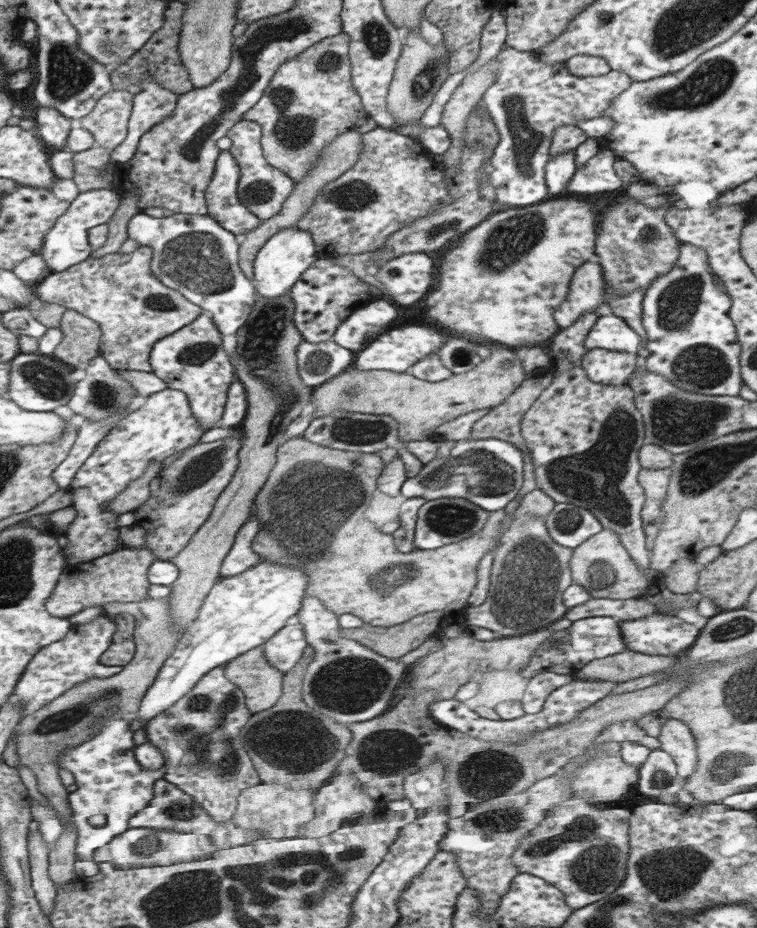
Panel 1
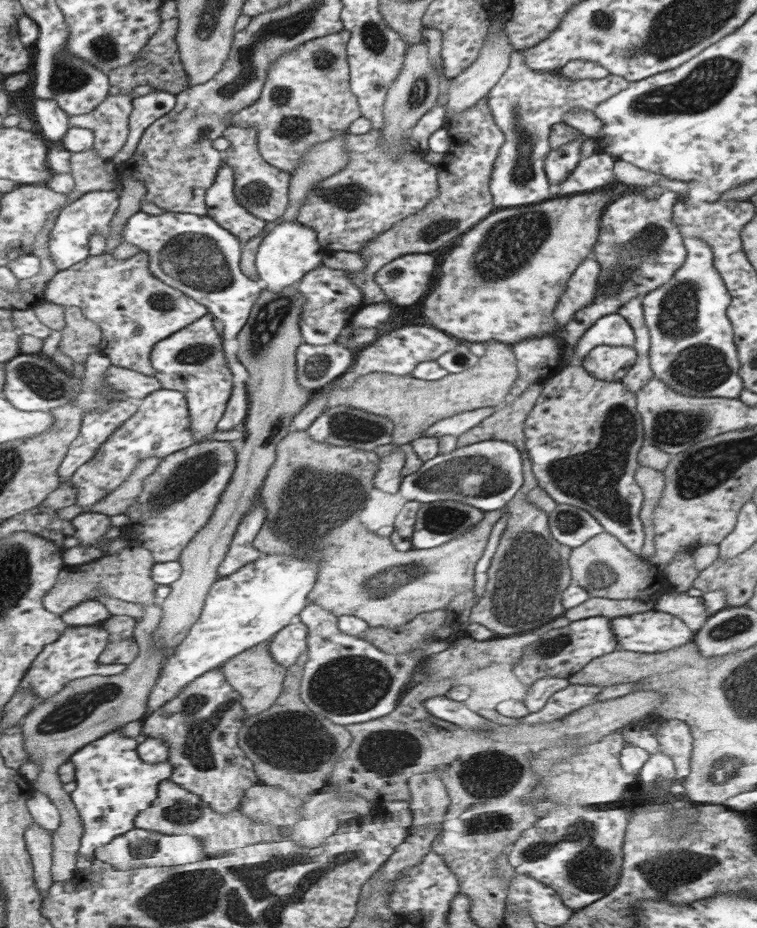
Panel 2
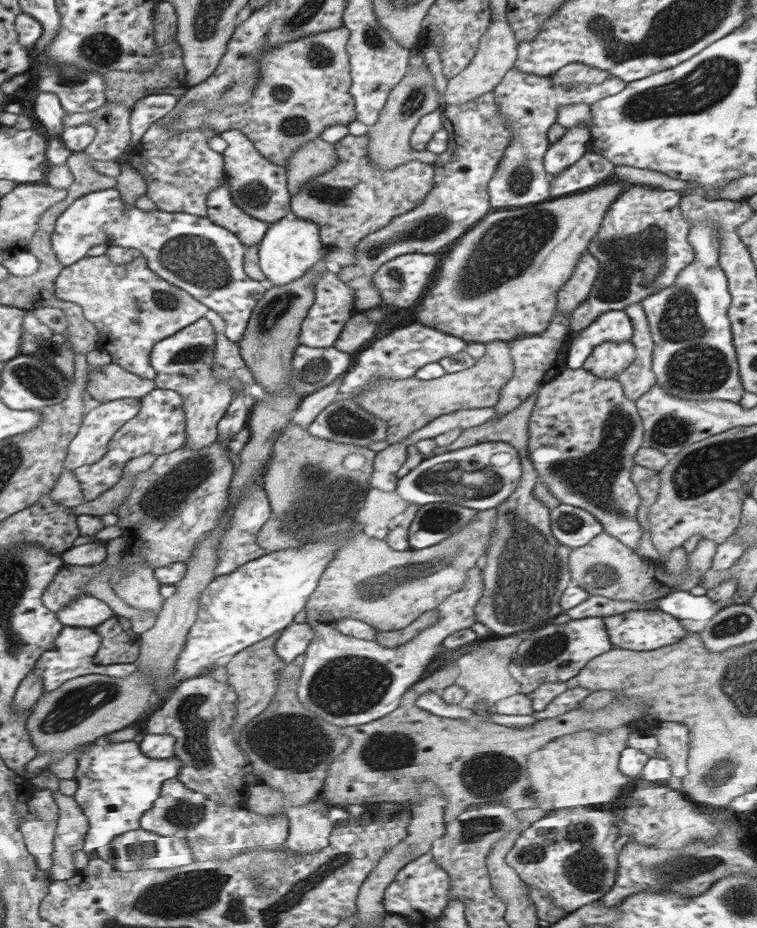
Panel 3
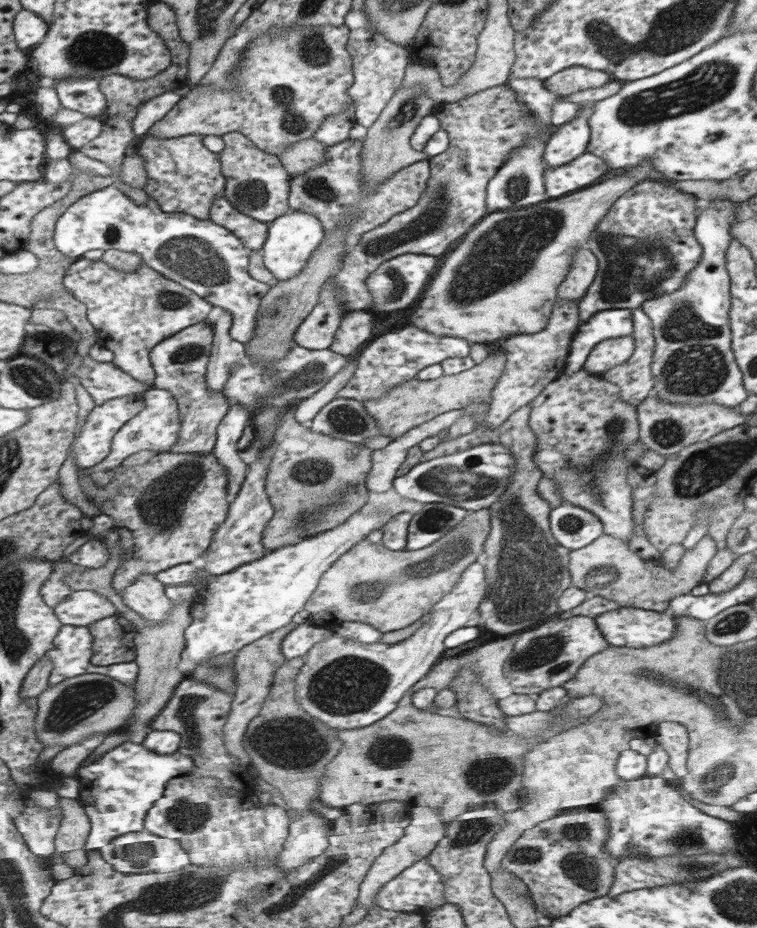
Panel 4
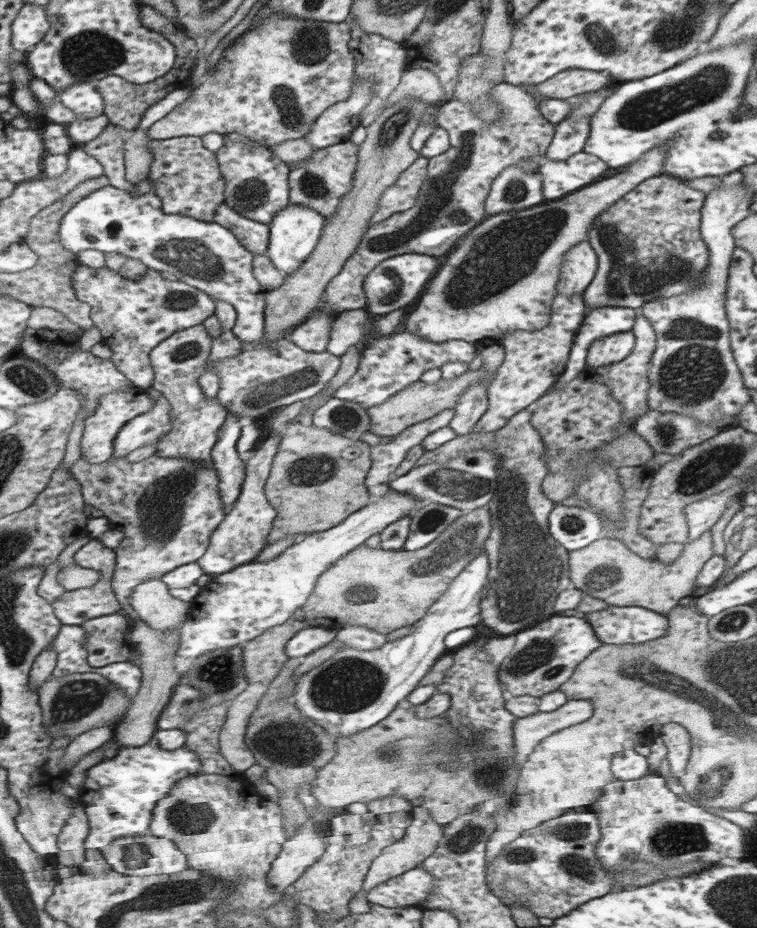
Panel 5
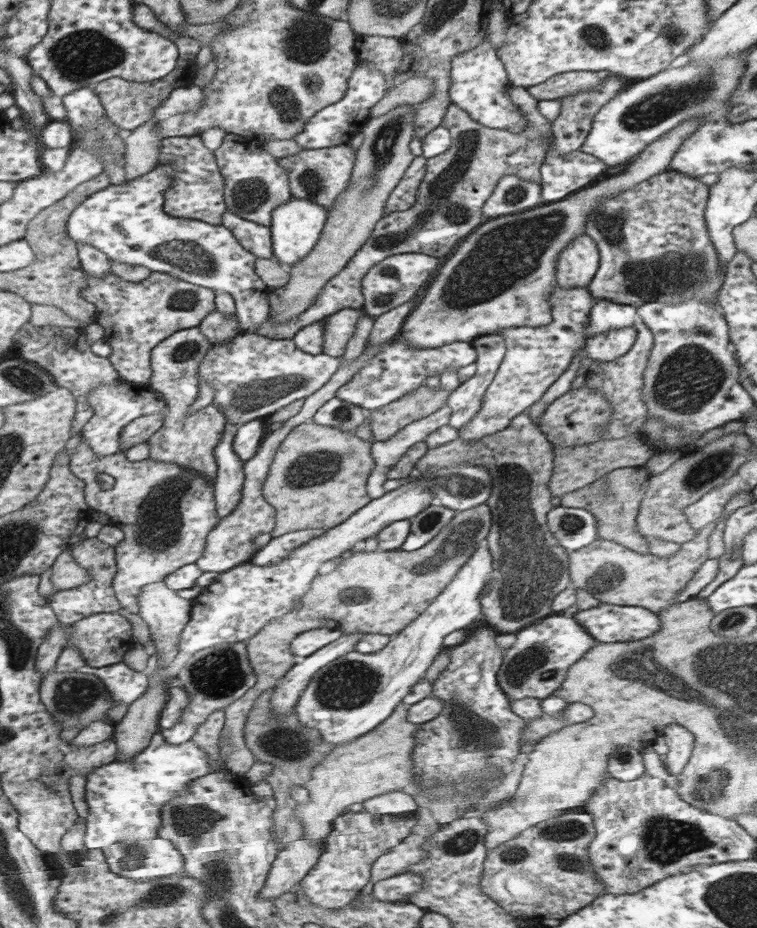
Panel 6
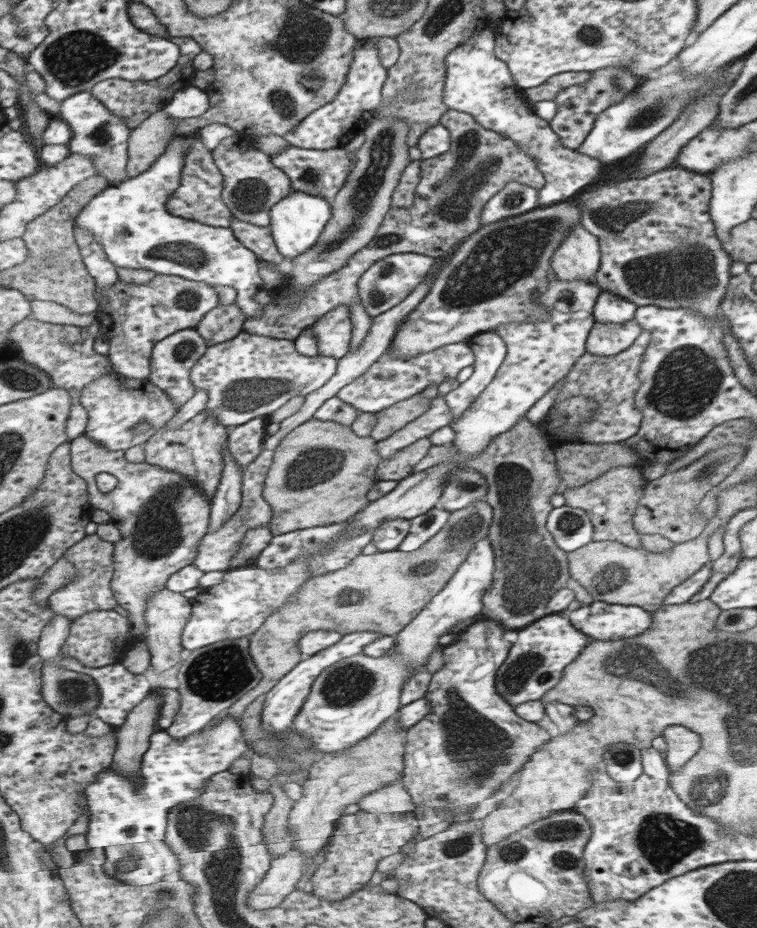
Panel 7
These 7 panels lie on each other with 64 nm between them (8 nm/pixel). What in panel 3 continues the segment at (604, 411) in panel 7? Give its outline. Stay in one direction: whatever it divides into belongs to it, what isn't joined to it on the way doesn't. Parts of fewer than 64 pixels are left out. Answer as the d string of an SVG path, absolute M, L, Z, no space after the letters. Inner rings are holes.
M635 302L623 312L629 316L633 322L633 338L631 344L635 346L635 360L633 364L617 376L617 380L623 384L623 390L629 400L637 402L653 384L657 384L657 376L651 370L651 356L653 356L653 340L651 340L651 330L649 322L643 310L641 302Z

